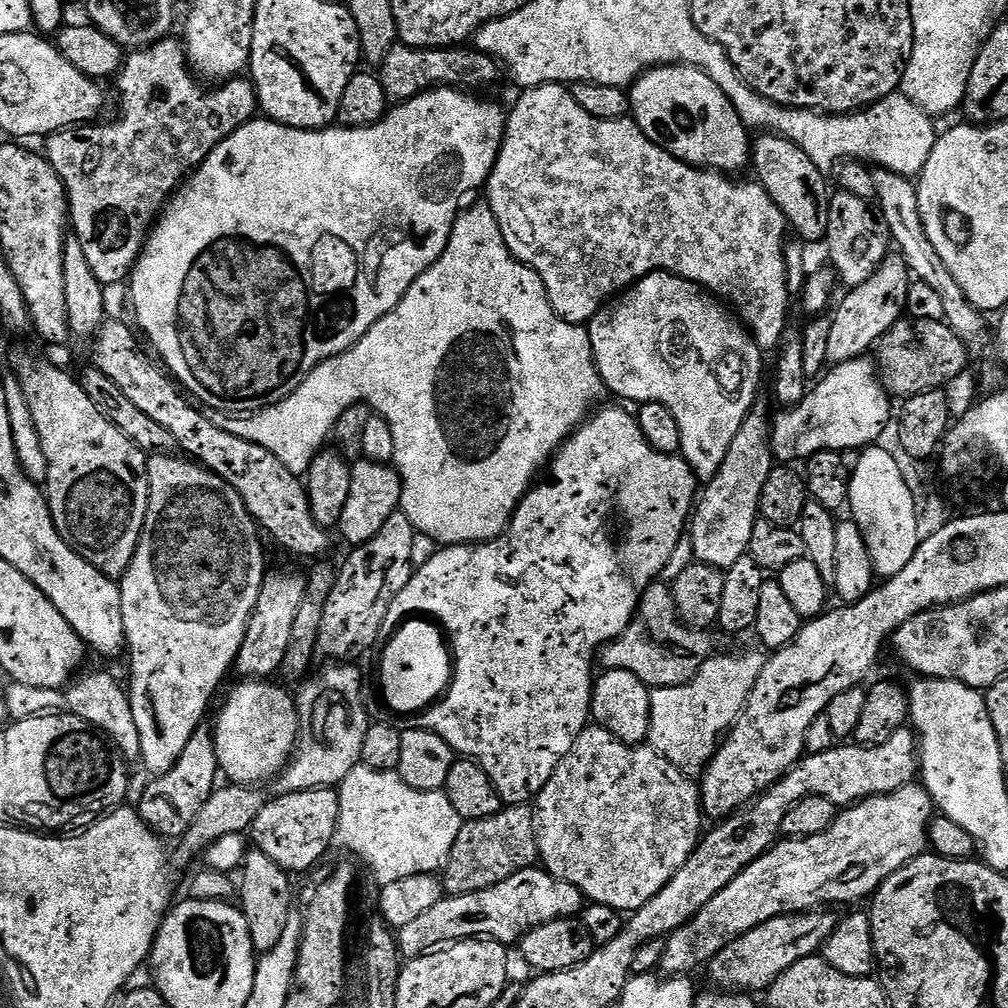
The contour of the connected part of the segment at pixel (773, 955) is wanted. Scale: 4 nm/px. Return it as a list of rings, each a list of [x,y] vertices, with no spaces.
[[[817,910],[814,912],[793,912],[791,916],[779,916],[744,936],[739,936],[730,942],[712,960],[713,985],[724,990],[751,990],[753,993],[763,993],[772,987],[794,962],[802,962],[802,958],[817,955],[835,934],[838,917],[832,910]]]

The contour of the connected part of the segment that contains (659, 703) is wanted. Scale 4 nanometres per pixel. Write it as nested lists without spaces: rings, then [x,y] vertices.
[[[744,652],[741,656],[717,654],[702,666],[702,670],[688,684],[676,688],[658,688],[652,692],[652,728],[648,731],[651,747],[661,752],[671,764],[683,768],[689,774],[699,773],[708,768],[717,756],[717,749],[725,739],[726,733],[744,714],[752,691],[759,682],[766,665],[765,657],[756,652]]]

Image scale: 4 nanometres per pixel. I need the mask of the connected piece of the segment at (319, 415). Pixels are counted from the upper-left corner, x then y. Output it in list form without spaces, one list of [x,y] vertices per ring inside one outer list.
[[[481,202],[477,208],[471,208],[469,207],[457,220],[448,249],[440,255],[440,259],[435,260],[412,283],[408,293],[400,299],[398,307],[393,312],[386,313],[354,347],[319,364],[308,375],[306,382],[302,382],[302,386],[298,386],[298,390],[290,394],[290,398],[271,404],[269,408],[260,408],[251,414],[224,414],[218,420],[227,432],[270,450],[291,472],[304,474],[310,468],[312,460],[329,443],[328,436],[330,440],[342,414],[346,414],[346,410],[350,410],[355,404],[368,405],[375,415],[383,416],[387,420],[396,439],[396,456],[398,461],[400,460],[398,471],[404,482],[403,512],[410,518],[421,537],[429,536],[430,539],[437,540],[437,545],[440,546],[487,542],[503,536],[508,530],[508,525],[512,523],[516,508],[533,487],[537,479],[536,471],[544,463],[545,467],[555,457],[561,445],[589,419],[590,413],[601,403],[599,400],[606,396],[604,380],[600,377],[596,365],[596,351],[592,349],[589,329],[566,322],[557,314],[544,280],[531,266],[517,260],[516,255],[508,248],[508,239],[504,237],[500,222],[491,207]]]

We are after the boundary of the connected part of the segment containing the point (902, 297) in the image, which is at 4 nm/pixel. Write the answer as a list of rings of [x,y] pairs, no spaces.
[[[890,254],[884,260],[879,271],[871,278],[851,289],[848,297],[840,304],[836,316],[831,317],[832,329],[830,330],[830,342],[828,343],[828,359],[833,365],[845,364],[847,360],[858,360],[869,355],[868,351],[875,349],[881,338],[897,324],[905,315],[908,306],[908,285],[910,283],[910,271],[907,261],[900,254]]]

